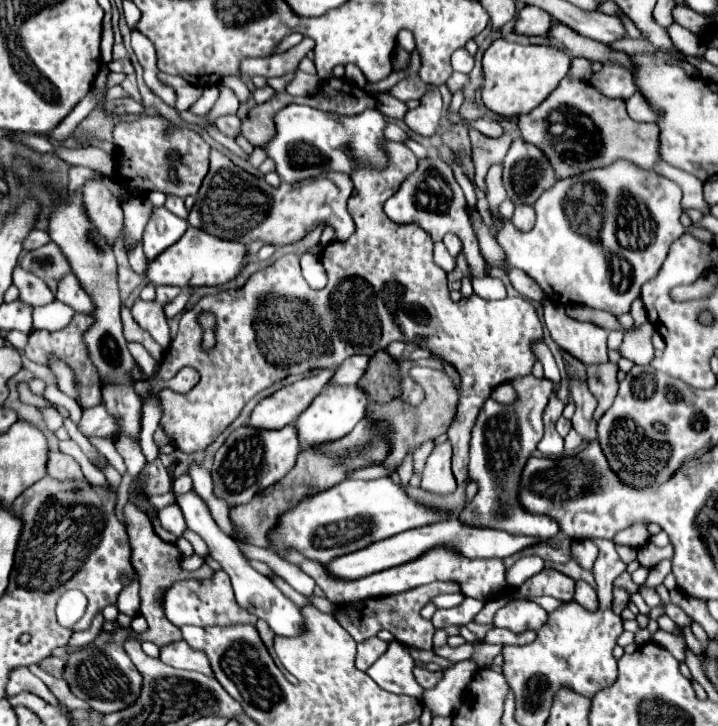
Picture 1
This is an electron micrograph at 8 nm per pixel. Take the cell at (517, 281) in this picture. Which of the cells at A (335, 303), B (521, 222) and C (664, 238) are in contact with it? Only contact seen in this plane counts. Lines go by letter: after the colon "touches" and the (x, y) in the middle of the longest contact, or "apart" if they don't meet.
A: touches (526, 298)
B: apart
C: touches (529, 277)

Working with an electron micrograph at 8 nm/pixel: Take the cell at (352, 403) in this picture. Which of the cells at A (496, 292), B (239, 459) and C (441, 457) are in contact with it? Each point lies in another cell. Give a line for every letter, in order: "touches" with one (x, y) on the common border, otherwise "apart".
A: apart
B: touches (297, 436)
C: apart

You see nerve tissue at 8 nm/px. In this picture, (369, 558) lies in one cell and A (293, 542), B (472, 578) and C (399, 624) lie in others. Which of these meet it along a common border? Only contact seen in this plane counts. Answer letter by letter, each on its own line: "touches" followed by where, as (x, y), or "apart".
A: touches (384, 539)
B: touches (410, 562)
C: apart

